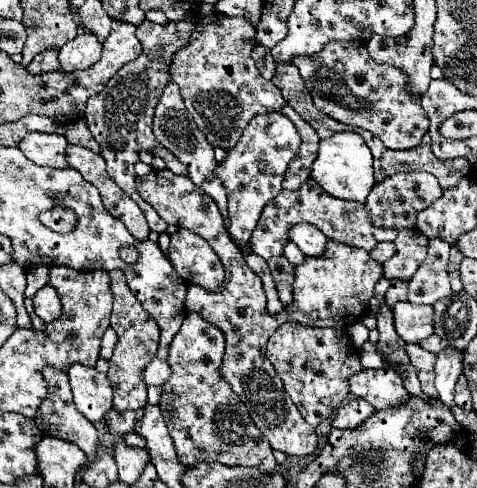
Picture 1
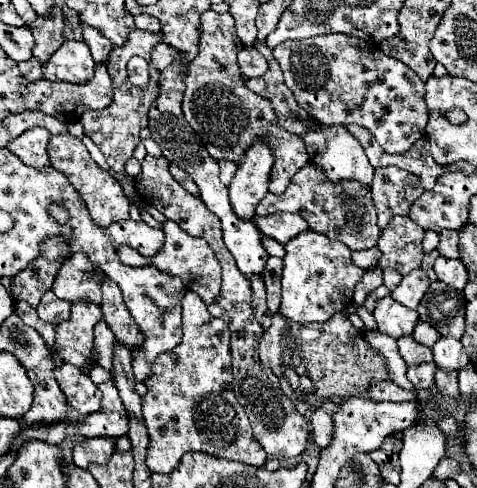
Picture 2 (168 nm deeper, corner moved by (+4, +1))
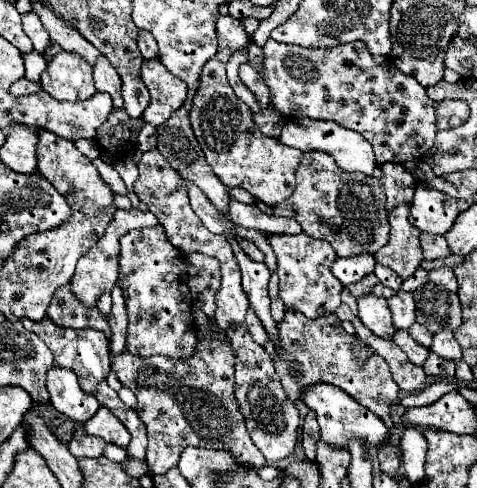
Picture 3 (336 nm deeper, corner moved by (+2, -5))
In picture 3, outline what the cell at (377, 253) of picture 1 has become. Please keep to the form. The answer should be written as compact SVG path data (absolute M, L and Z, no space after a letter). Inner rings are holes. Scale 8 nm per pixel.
M358 254L358 256L350 256L350 258L336 258L332 262L332 274L342 282L342 286L354 284L358 280L362 280L362 276L366 276L366 272L374 270L374 256L372 254Z

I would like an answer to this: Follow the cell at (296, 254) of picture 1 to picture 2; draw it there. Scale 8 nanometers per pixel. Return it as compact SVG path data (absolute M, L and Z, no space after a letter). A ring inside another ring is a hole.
M262 238L262 246L266 248L266 252L268 252L270 256L278 256L278 258L284 258L284 254L286 254L284 246L282 246L280 242L272 240L272 238Z

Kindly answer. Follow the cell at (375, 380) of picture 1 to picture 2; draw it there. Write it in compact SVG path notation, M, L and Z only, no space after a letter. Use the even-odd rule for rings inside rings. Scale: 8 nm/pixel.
M374 382L368 390L366 390L366 396L374 402L410 402L414 400L414 392L410 390L402 390L400 386L396 386L394 382Z

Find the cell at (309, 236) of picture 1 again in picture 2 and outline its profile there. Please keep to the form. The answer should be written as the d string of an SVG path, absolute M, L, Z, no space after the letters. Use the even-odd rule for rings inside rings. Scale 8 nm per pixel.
M278 212L278 214L270 214L264 218L252 218L254 224L260 228L260 232L268 238L278 240L280 244L290 242L292 238L296 238L298 234L310 230L306 220L300 214L288 214L288 212Z

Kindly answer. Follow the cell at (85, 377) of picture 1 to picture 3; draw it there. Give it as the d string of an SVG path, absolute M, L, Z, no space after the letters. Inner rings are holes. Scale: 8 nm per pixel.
M52 366L46 374L46 388L50 392L50 404L74 422L86 422L98 412L98 400L80 390L72 370Z

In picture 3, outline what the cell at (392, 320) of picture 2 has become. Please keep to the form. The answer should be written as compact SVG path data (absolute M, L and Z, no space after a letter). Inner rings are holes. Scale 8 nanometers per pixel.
M374 294L358 298L358 318L380 338L392 338L392 332L396 332L392 328L392 316L386 300L376 298Z

